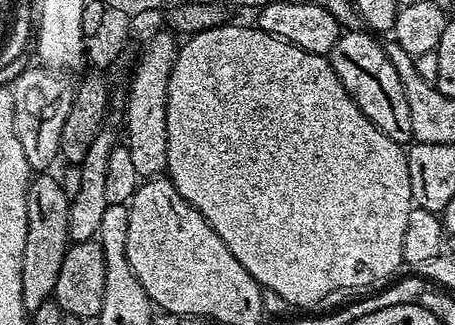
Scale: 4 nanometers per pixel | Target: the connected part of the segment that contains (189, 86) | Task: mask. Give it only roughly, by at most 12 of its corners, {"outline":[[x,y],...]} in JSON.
{"outline":[[178,47],[166,177],[292,308],[404,265],[407,150],[324,55]]}

